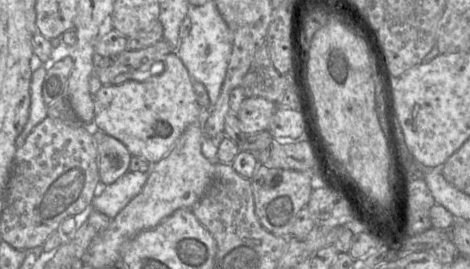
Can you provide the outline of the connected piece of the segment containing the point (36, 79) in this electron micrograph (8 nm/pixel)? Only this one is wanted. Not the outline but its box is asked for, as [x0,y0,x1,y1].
[16,63,47,148]

